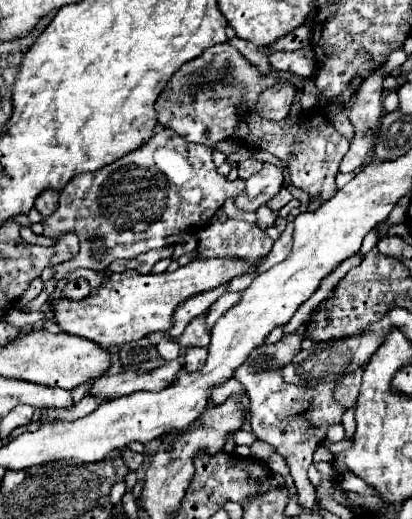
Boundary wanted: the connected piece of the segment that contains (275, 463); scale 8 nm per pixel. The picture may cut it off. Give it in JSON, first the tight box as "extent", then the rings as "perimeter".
{"extent":[263,454,291,478],"perimeter":[[[271,454],[267,460],[263,460],[265,462],[265,466],[269,466],[269,470],[271,472],[279,472],[279,474],[283,474],[285,478],[291,478],[289,476],[289,468],[287,468],[287,464],[285,464],[285,460],[279,456],[279,454]]]}

